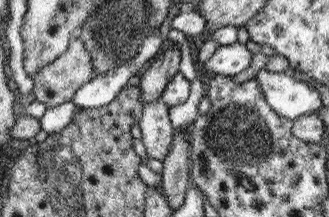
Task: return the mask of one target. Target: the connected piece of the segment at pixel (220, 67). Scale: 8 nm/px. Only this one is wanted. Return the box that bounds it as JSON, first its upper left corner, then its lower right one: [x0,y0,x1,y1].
[170,42,252,166]

